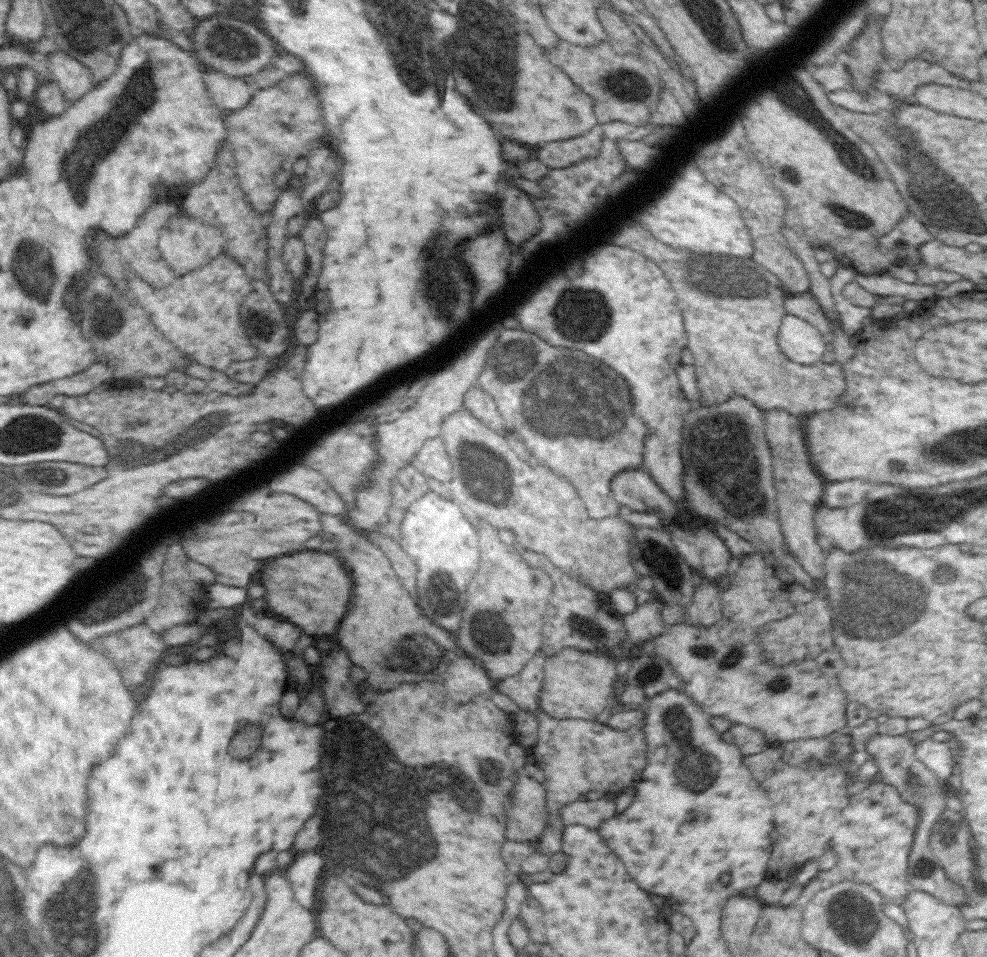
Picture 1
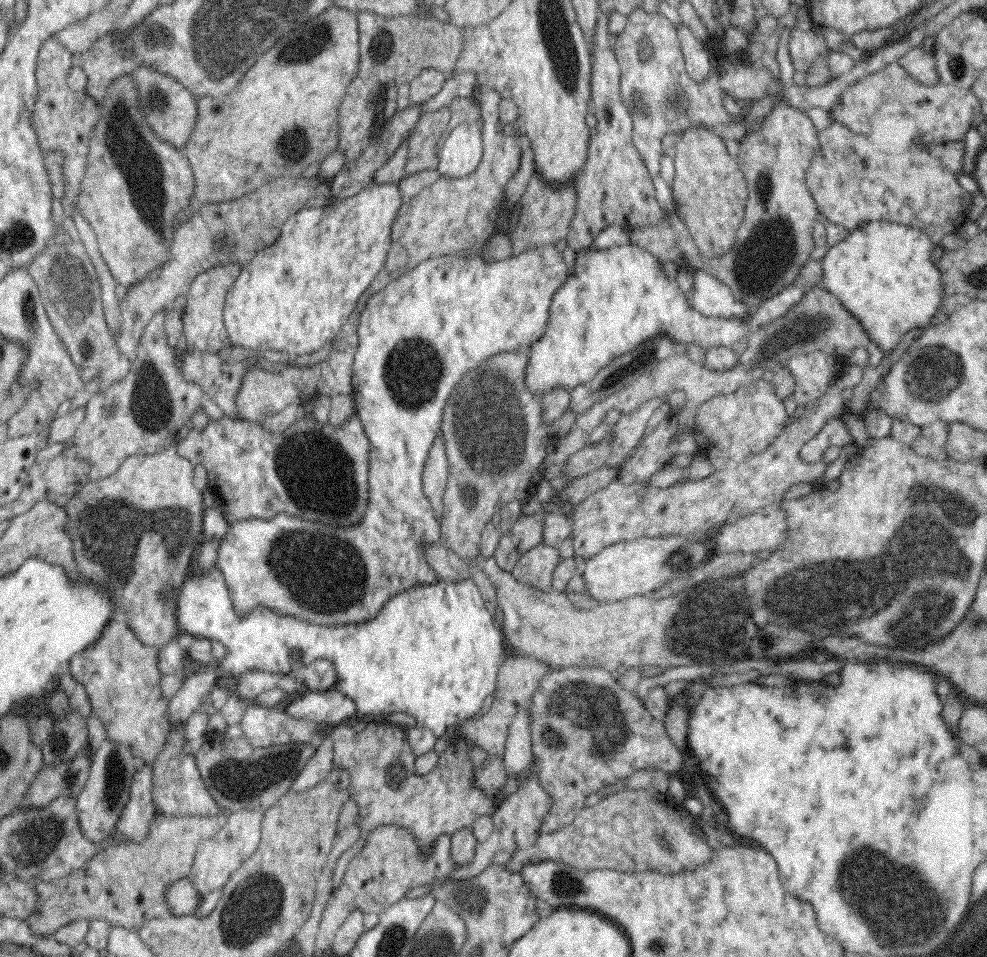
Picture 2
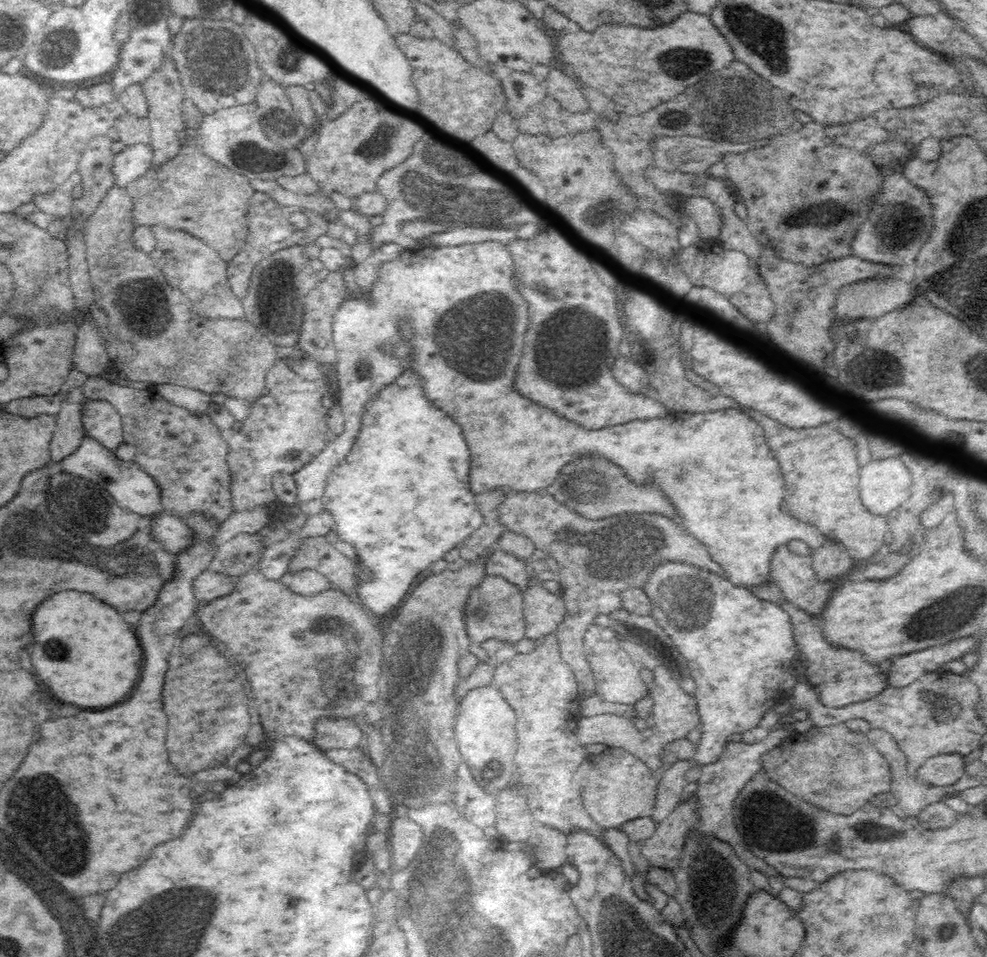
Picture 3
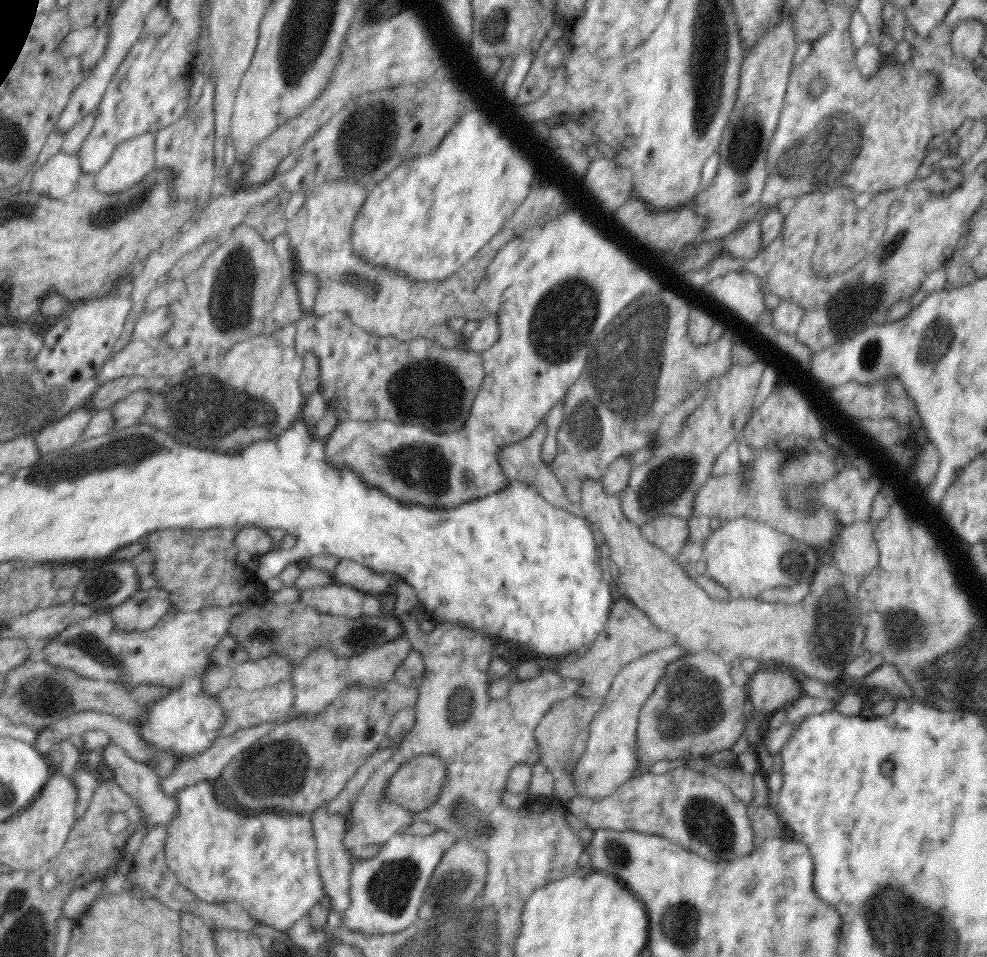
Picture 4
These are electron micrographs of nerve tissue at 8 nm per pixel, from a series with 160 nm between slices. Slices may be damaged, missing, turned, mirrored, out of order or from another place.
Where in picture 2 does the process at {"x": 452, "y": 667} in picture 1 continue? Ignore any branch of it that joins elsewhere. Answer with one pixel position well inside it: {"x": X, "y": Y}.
{"x": 756, "y": 533}

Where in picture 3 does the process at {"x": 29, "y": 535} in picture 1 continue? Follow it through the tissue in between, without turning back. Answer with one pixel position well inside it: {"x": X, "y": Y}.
{"x": 81, "y": 651}

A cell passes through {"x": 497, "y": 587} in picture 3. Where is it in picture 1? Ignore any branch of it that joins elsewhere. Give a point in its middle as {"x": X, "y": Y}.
{"x": 433, "y": 461}

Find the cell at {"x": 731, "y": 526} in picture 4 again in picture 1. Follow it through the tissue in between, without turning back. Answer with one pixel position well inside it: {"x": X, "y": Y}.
{"x": 439, "y": 539}

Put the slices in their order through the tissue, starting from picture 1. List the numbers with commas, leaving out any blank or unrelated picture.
1, 4, 2, 3

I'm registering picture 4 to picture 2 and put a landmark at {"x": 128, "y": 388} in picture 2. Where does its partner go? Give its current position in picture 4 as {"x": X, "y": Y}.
{"x": 227, "y": 270}

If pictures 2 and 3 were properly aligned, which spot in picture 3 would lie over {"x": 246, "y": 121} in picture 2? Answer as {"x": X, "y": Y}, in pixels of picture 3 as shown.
{"x": 875, "y": 303}

